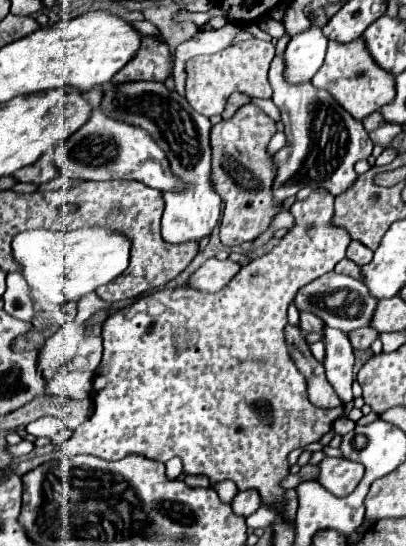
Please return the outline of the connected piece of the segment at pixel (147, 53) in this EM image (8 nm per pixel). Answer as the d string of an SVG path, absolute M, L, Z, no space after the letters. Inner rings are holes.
M143 36L141 48L137 56L113 76L113 84L125 84L125 80L157 80L165 82L169 76L173 76L173 62L171 62L171 50L167 44Z

